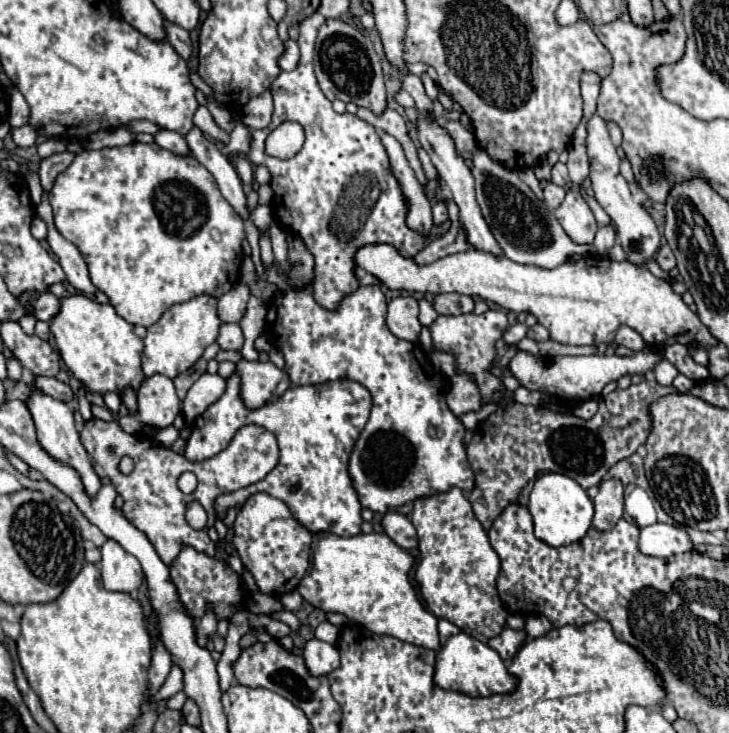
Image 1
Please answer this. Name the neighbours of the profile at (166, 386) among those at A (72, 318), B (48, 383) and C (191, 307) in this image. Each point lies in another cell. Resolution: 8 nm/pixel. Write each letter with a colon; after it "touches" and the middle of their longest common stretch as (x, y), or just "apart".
A: touches (141, 385)
B: apart
C: touches (162, 375)

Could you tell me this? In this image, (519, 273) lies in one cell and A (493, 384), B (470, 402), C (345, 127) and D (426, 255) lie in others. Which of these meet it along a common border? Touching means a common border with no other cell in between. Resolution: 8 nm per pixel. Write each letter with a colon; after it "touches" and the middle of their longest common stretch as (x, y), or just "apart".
A: touches (503, 309)
B: apart
C: touches (380, 244)
D: touches (438, 258)

